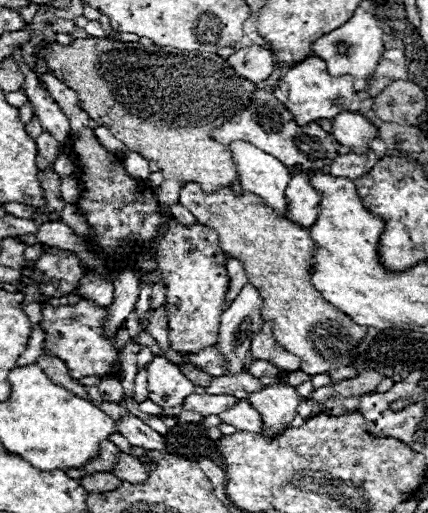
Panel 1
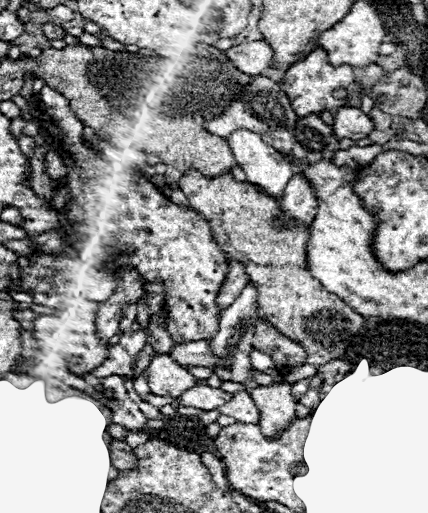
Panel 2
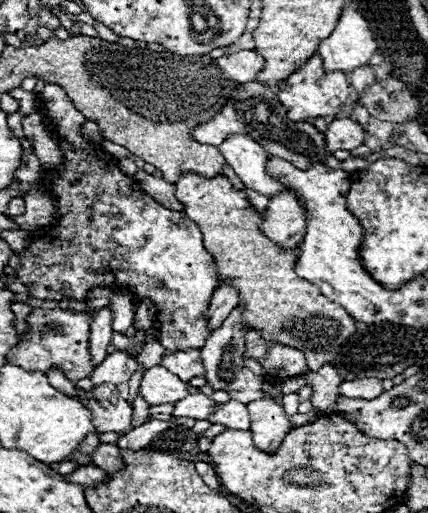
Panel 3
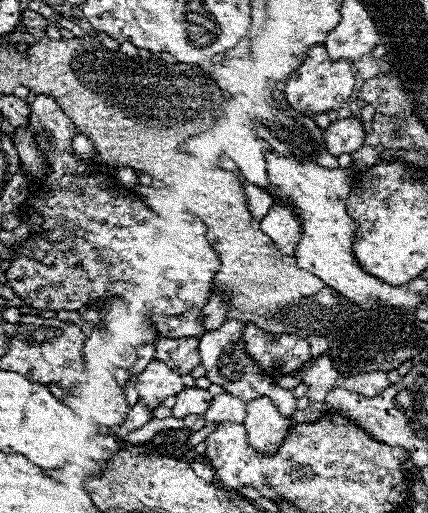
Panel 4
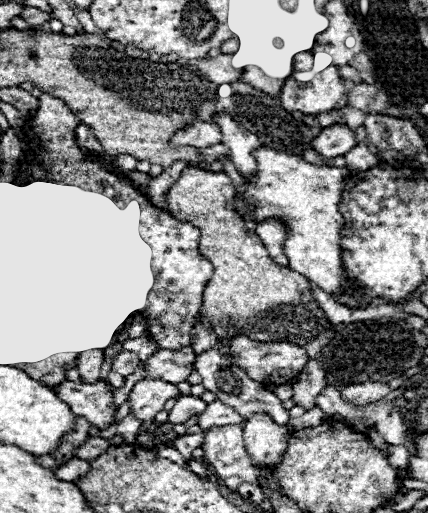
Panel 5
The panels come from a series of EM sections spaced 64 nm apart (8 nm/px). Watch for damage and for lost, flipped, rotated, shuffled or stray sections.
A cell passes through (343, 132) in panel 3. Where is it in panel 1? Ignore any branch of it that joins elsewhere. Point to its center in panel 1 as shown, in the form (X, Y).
(350, 129)

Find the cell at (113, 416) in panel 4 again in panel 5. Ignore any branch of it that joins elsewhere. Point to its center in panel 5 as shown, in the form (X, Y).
(95, 401)

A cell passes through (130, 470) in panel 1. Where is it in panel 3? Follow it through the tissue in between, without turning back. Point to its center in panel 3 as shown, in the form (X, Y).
(109, 457)

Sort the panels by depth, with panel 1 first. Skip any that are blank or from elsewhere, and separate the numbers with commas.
1, 2, 3, 4, 5

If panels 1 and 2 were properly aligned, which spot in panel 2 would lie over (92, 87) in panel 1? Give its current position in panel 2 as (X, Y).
(89, 95)

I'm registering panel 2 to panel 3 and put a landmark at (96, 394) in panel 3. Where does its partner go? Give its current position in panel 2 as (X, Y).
(99, 386)

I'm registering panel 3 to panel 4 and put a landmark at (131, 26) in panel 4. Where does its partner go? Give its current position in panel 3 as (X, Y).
(134, 23)

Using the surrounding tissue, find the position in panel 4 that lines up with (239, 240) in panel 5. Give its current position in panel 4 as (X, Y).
(244, 236)

